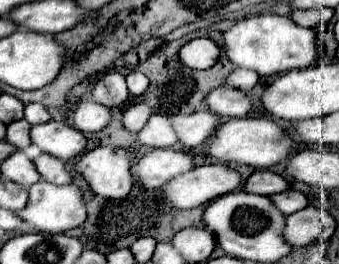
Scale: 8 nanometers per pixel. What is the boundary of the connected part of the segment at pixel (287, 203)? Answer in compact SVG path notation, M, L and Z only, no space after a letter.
M287 189L283 193L275 193L269 197L271 203L283 213L283 215L291 215L303 207L307 207L307 197L299 191L293 191L293 189Z

